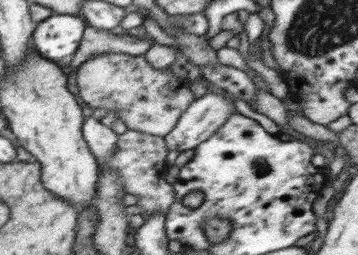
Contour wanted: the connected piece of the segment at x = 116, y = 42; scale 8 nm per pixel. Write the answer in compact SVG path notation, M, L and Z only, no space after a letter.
M86 22L86 29L84 30L80 47L68 59L64 70L69 70L71 73L76 72L83 61L101 53L123 53L141 56L155 43L155 39L149 35L143 37L115 35L109 33L108 30L90 26Z

